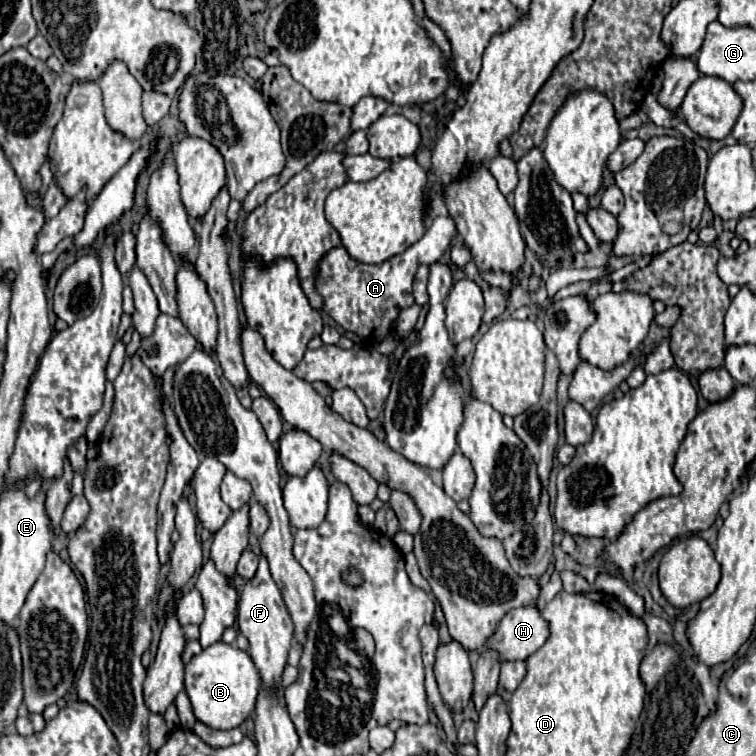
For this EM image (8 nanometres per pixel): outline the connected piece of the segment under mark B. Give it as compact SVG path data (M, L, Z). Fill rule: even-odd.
M216 642L206 650L202 650L198 656L194 656L190 664L186 664L184 686L192 702L194 716L200 722L204 722L214 730L232 730L232 728L238 728L242 722L246 722L254 714L262 680L248 652L232 644Z

